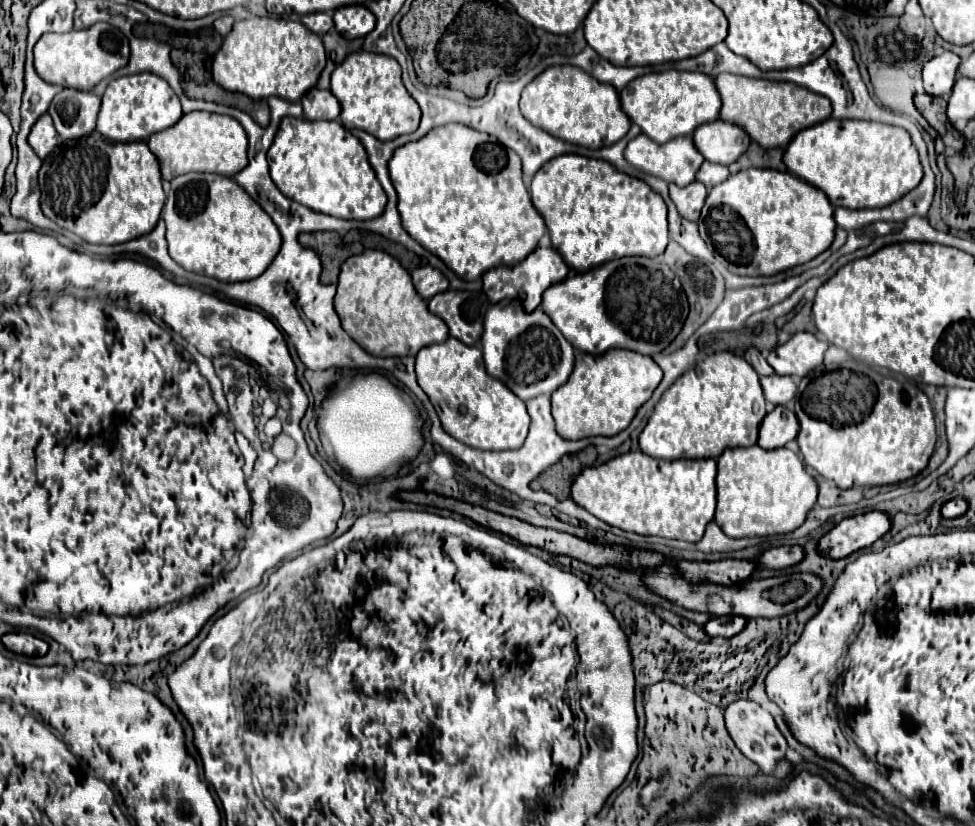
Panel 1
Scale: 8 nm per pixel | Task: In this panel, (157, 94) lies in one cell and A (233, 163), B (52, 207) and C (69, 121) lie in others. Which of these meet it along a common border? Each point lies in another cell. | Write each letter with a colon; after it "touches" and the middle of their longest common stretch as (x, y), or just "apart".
A: touches (165, 129)
B: touches (118, 141)
C: touches (97, 114)

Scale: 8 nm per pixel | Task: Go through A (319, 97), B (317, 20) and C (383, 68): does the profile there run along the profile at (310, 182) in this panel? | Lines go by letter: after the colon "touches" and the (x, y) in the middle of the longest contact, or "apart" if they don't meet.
A: touches (321, 119)
B: apart
C: touches (344, 126)

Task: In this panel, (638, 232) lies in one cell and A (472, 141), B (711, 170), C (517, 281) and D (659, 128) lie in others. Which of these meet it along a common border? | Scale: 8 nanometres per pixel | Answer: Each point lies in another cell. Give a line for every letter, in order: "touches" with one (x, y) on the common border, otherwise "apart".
A: touches (535, 207)
B: apart
C: touches (561, 257)
D: apart

